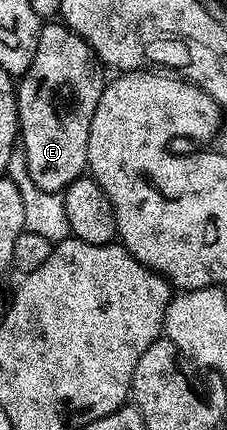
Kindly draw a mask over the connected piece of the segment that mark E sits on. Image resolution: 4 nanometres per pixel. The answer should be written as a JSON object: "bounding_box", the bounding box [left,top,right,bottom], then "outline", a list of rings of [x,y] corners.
{"bounding_box":[16,21,105,193],"outline":[[[48,21],[41,26],[34,61],[16,87],[18,135],[22,140],[24,159],[28,162],[28,172],[38,189],[62,193],[88,171],[90,121],[94,121],[98,97],[102,97],[104,92],[104,74],[105,68],[92,52],[92,46],[82,37],[78,37],[78,33],[74,33],[60,21]]]}

